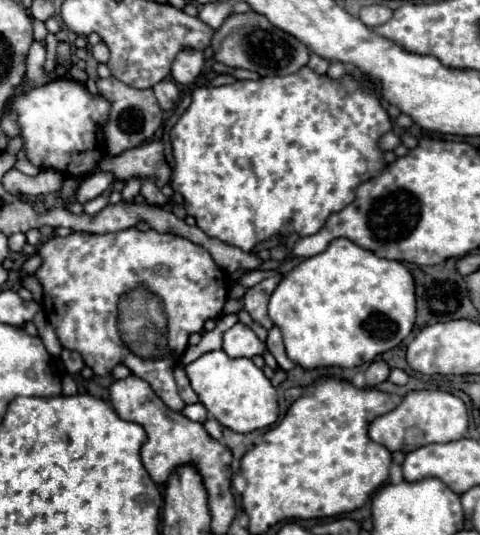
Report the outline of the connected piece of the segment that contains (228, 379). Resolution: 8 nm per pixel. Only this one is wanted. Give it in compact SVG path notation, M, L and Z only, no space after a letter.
M222 349L208 351L194 363L186 365L186 373L190 377L192 389L200 397L200 403L220 425L236 433L250 433L276 423L280 413L276 389L262 369L252 363L252 359L232 359Z

